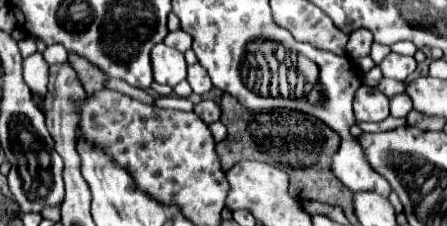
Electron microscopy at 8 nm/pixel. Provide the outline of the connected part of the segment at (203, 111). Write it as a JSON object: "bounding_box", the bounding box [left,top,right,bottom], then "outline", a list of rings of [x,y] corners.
{"bounding_box":[194,100,220,124],"outline":[[[202,100],[194,106],[194,112],[206,122],[206,124],[212,124],[212,122],[218,122],[220,120],[220,106],[212,100]]]}

